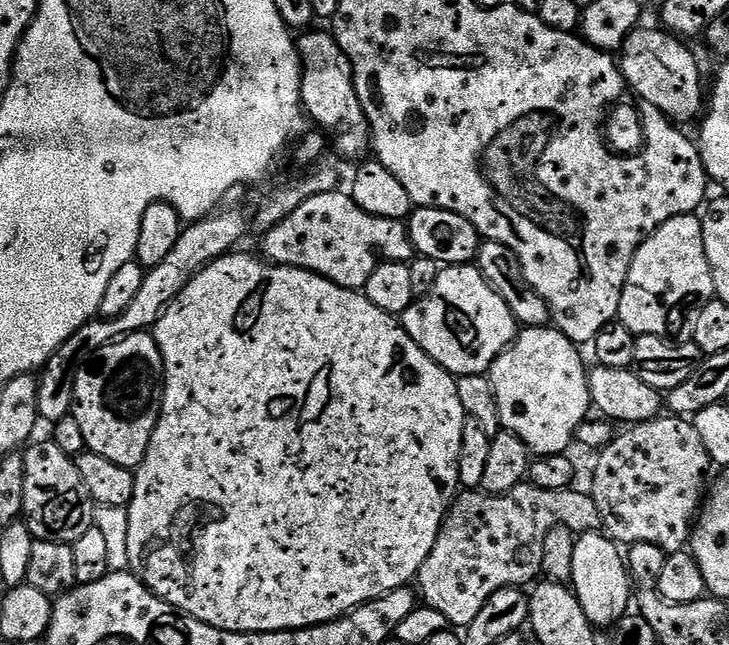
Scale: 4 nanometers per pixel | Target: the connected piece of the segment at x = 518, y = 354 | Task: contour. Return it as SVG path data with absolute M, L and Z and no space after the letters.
M524 328L517 335L513 344L492 363L490 379L494 386L494 398L498 402L500 426L505 432L518 434L526 442L533 457L558 456L573 447L576 431L593 411L592 391L588 385L589 369L584 368L580 357L581 349L560 333L559 328Z

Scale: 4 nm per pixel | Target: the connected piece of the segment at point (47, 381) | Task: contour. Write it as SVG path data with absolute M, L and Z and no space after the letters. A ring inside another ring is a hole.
M227 208L206 216L203 220L189 223L181 231L178 242L174 250L170 250L166 262L162 262L157 268L147 269L142 282L142 290L138 290L138 298L130 302L130 310L126 310L121 316L115 318L97 318L90 321L52 354L38 376L40 381L38 410L41 421L55 422L66 418L71 413L76 371L82 367L82 361L85 358L91 358L95 352L102 350L102 346L111 344L113 340L118 340L121 336L151 329L170 306L170 302L174 302L174 298L182 294L190 278L194 278L207 264L214 262L219 256L227 256L239 245L236 243L248 232L248 220L244 217L242 209Z

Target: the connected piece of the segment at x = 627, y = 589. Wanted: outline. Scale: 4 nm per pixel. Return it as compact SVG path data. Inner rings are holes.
M599 531L583 533L574 546L574 574L570 587L575 592L586 618L597 629L611 629L629 615L628 603L633 603L633 581L621 549L615 540ZM620 551L620 552L619 552Z

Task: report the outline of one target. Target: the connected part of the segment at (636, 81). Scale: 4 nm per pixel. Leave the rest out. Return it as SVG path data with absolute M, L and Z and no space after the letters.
M637 26L624 39L624 46L618 52L619 68L624 74L627 87L631 91L633 88L640 95L638 97L641 101L658 107L669 121L684 122L680 120L692 120L696 115L699 117L706 92L700 89L700 64L695 54L684 45L687 43L683 39L659 27L644 27Z

